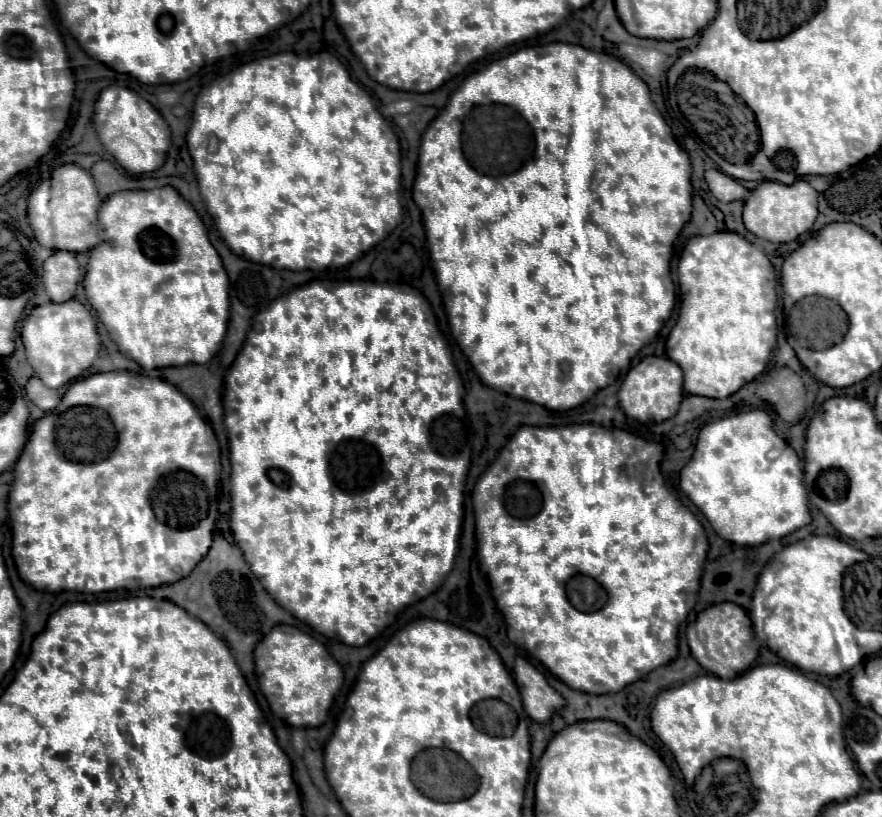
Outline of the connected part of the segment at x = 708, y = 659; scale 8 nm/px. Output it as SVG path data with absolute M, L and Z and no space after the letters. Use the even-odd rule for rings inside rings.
M720 603L720 605L712 605L712 607L704 609L697 615L696 620L688 625L686 635L694 659L706 671L710 671L722 679L732 679L732 677L744 673L752 665L750 659L754 659L758 655L758 647L750 647L750 643L754 641L752 621L748 621L746 611L734 603Z

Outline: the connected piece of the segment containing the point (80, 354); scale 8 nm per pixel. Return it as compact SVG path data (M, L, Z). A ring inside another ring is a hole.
M76 299L66 301L64 305L56 303L38 305L24 319L20 337L26 347L28 363L32 365L34 373L44 381L44 385L52 389L58 389L78 379L94 363L100 347L96 321L90 315L90 311Z

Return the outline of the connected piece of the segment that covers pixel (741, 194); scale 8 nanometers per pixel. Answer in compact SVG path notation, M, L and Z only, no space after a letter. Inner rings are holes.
M708 169L706 171L706 183L710 193L724 203L736 201L736 199L746 199L750 195L750 191L746 187L742 187L736 179L728 177L726 173L718 171L718 169Z

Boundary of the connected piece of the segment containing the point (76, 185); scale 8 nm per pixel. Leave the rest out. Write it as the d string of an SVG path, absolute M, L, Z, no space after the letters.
M60 165L52 171L52 199L50 199L50 183L42 181L32 193L30 197L36 201L36 207L50 207L48 209L34 209L34 201L28 201L28 217L32 219L32 233L34 237L38 235L38 231L46 231L52 227L52 237L54 237L54 249L64 249L64 251L72 251L72 253L84 253L90 251L92 247L96 247L100 243L98 239L98 221L96 221L96 213L98 207L102 203L94 179L90 177L90 173L78 165Z

